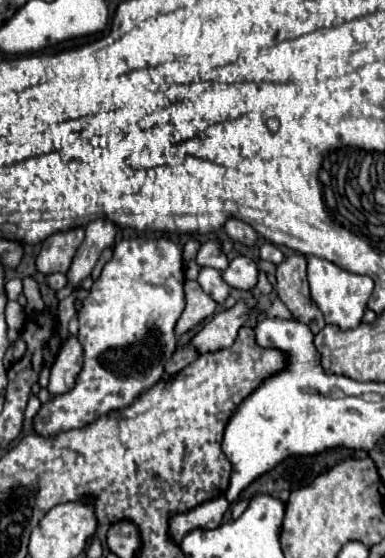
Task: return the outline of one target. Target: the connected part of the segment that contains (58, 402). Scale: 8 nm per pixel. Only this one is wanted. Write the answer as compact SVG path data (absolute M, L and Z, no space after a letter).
M137 237L137 239L121 241L121 243L115 245L115 249L113 249L113 259L103 267L101 277L93 283L91 293L89 293L89 297L83 301L83 309L79 311L79 333L77 333L77 337L79 337L79 343L83 345L83 367L81 367L81 373L77 375L75 385L73 385L73 389L69 389L69 393L53 395L47 403L41 405L41 409L37 411L37 415L35 415L33 421L31 421L31 423L33 423L33 431L35 431L37 435L41 435L41 437L51 437L51 439L53 439L53 437L57 437L57 435L63 433L63 431L81 429L81 427L93 423L95 419L99 419L99 417L103 417L103 415L109 415L111 411L125 409L125 407L129 407L129 405L137 399L137 395L145 393L149 387L153 387L153 385L163 377L163 367L165 367L165 363L171 359L171 355L173 355L173 351L175 351L175 343L177 343L177 337L175 337L175 333L173 333L173 327L175 327L175 323L177 323L177 319L179 319L179 315L181 315L181 311L183 311L183 307L185 307L183 281L185 281L185 277L183 277L183 263L181 263L181 247L177 247L173 241L169 241L169 239L143 239L143 237Z

